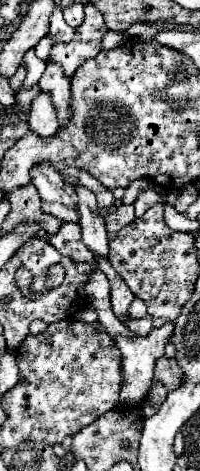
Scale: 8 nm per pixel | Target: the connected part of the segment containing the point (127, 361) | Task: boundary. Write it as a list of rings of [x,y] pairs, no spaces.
[[[173,323],[153,329],[147,337],[117,337],[115,343],[123,355],[125,383],[121,387],[121,403],[137,405],[145,399],[153,384],[154,365],[165,353],[165,345],[173,335]]]

